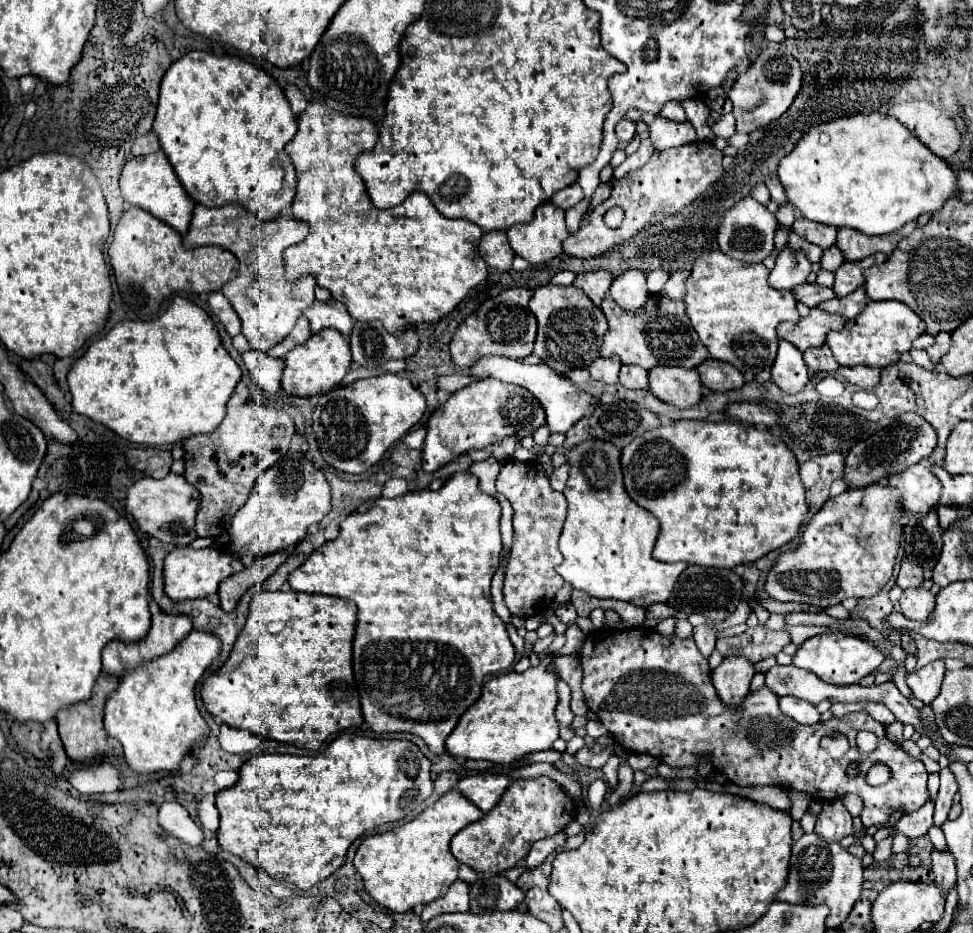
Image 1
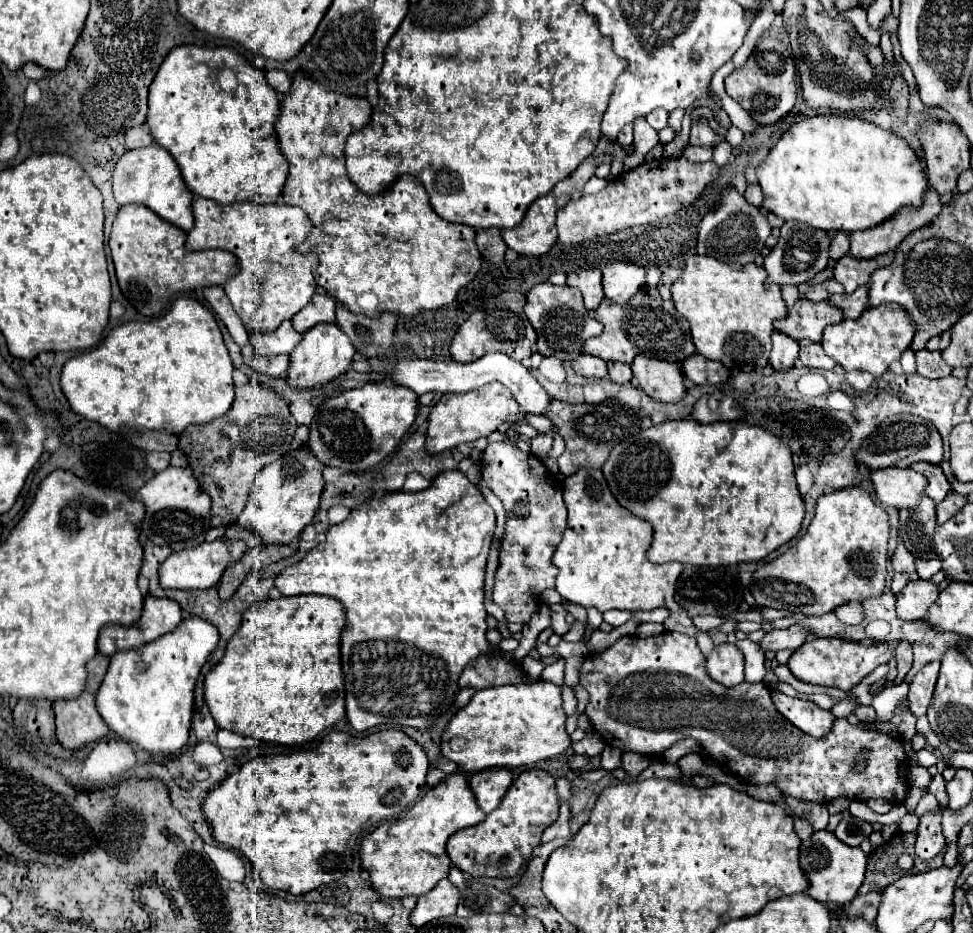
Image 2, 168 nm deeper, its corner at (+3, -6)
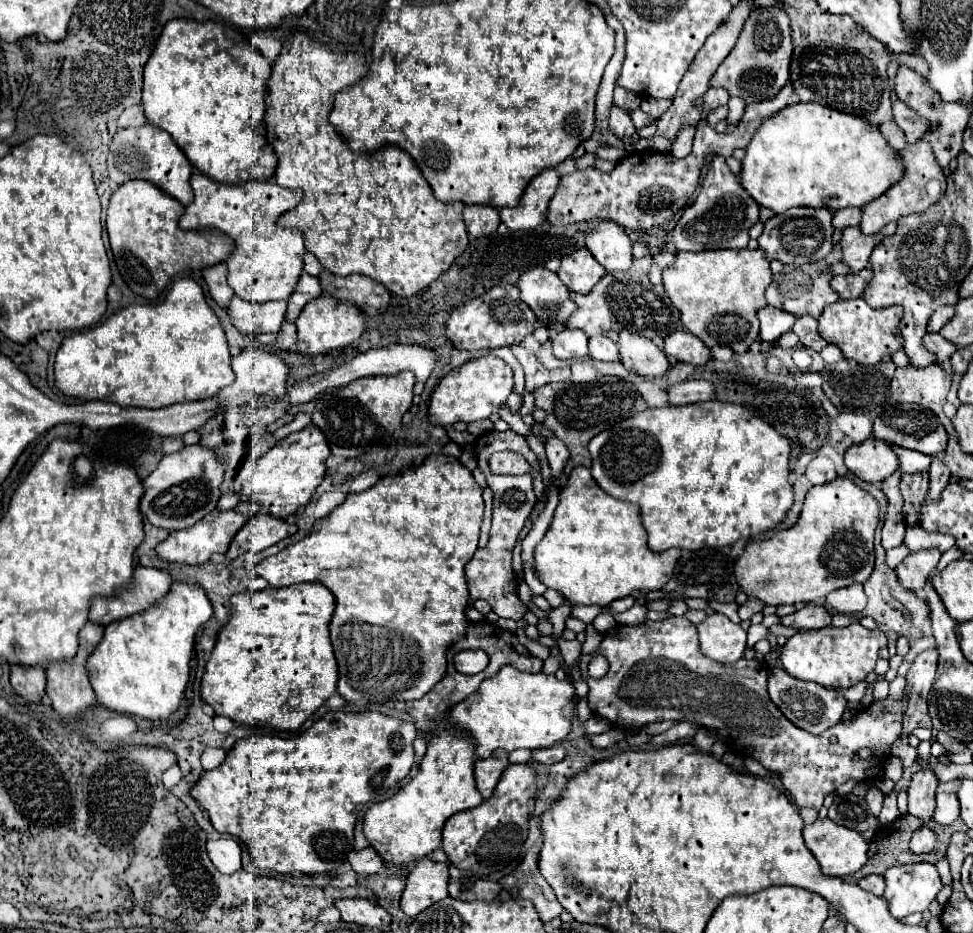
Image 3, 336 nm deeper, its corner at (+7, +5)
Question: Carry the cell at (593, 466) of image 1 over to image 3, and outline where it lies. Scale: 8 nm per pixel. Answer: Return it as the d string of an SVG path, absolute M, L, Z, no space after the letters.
M577 467L571 471L567 487L561 489L553 521L545 537L535 547L533 557L535 557L535 575L545 587L559 591L571 605L605 607L611 601L627 597L631 593L649 593L661 589L673 575L675 563L681 557L681 549L669 549L661 553L647 549L647 533L639 519L639 507L607 495L603 489L597 487L587 467Z

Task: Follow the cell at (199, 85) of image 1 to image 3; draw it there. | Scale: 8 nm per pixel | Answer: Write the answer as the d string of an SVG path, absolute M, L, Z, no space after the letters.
M175 19L165 25L149 61L145 63L143 107L145 117L155 127L167 131L183 149L191 165L219 183L241 183L249 179L267 181L273 177L277 157L267 143L265 133L265 83L271 75L267 59L245 37L229 25L215 21L197 23L193 19Z

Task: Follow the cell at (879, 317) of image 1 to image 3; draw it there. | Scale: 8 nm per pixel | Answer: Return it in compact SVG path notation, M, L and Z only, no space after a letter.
M861 297L849 301L841 299L823 309L819 317L819 333L825 341L835 343L847 359L855 359L859 365L877 365L903 347L903 337L899 329L901 317L903 313L899 305L873 309Z

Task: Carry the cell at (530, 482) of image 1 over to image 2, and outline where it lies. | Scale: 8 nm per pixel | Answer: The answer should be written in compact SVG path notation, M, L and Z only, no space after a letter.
M505 442L489 444L483 452L483 480L507 510L493 600L505 612L507 622L527 624L531 614L539 608L541 594L547 588L555 588L557 566L553 566L551 556L561 542L567 524L563 490L539 458Z

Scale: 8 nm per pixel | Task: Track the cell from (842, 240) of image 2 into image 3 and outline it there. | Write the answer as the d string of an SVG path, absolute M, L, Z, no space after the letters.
M837 209L833 213L833 227L835 229L845 229L849 225L859 225L861 211L863 209Z

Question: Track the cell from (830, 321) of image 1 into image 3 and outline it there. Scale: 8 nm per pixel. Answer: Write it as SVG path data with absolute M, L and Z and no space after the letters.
M819 261L817 265L803 265L803 267L795 267L795 265L785 265L781 273L773 275L773 283L769 285L765 297L767 303L773 307L779 307L783 311L789 311L793 315L813 315L819 317L821 311L825 309L825 305L831 305L835 301L839 301L839 295L831 289L829 281L831 281L831 273L827 271L827 263Z

